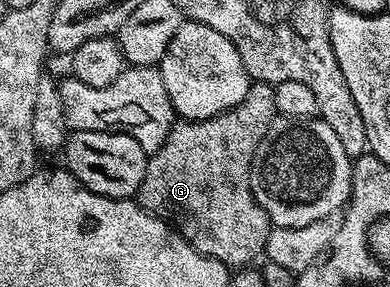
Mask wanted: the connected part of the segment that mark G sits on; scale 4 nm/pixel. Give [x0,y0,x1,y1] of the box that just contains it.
[137,81,277,268]

